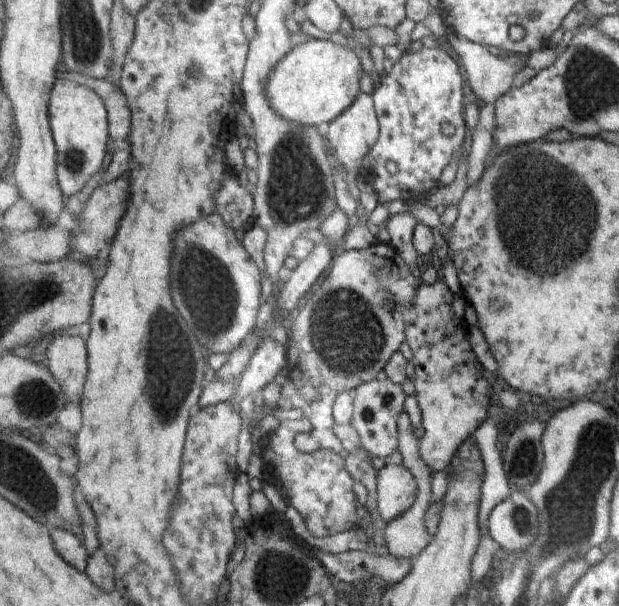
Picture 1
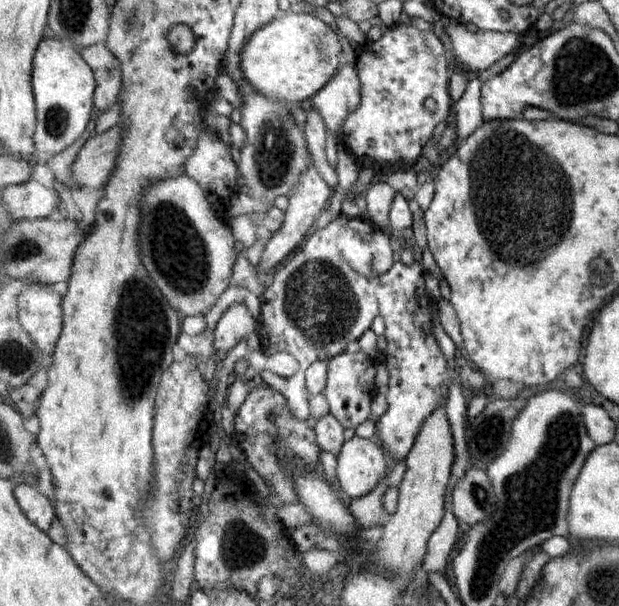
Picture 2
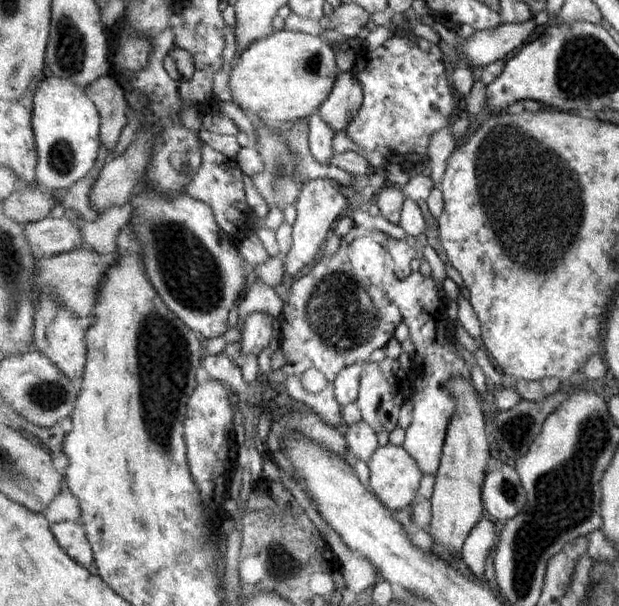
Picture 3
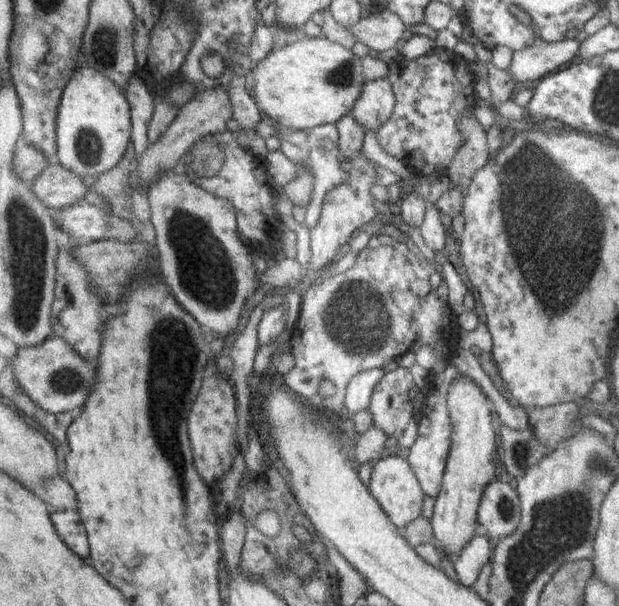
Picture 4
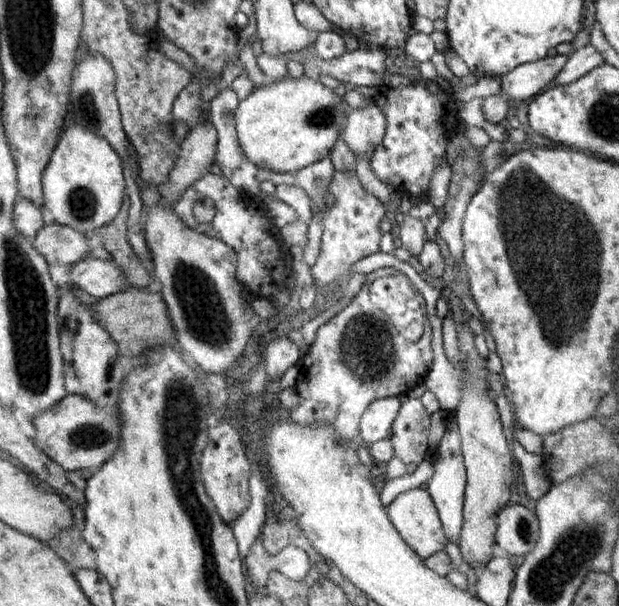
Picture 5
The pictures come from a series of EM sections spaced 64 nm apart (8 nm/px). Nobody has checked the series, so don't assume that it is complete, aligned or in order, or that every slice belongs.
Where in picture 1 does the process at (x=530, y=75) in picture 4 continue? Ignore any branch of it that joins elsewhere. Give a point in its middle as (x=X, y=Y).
(x=490, y=76)

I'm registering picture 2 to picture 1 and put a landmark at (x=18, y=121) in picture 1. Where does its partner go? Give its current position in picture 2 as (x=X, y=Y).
(x=0, y=80)

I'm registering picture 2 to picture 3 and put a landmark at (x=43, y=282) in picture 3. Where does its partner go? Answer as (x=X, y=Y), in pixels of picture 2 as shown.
(x=28, y=243)

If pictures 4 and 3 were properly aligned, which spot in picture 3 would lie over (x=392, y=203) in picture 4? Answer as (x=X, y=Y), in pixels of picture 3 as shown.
(x=369, y=190)

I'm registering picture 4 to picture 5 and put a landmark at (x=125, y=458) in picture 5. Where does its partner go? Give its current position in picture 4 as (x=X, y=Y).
(x=111, y=403)

